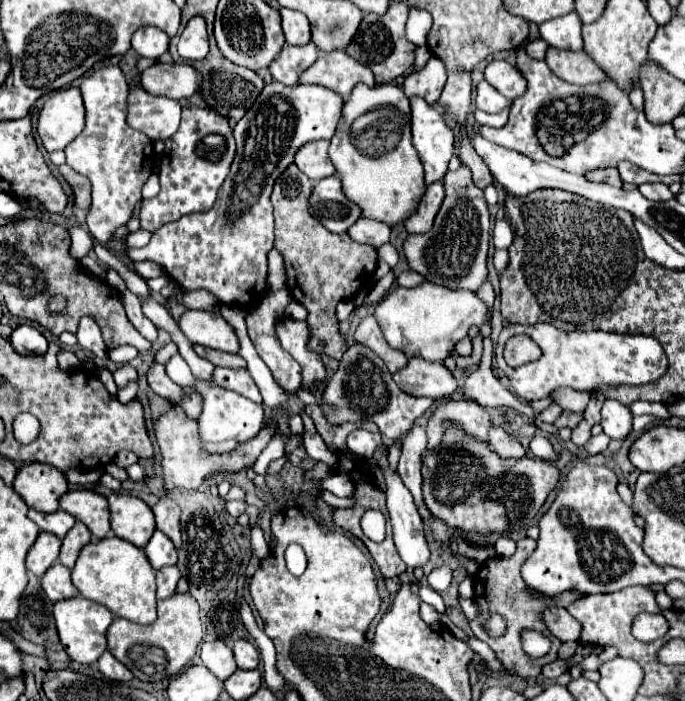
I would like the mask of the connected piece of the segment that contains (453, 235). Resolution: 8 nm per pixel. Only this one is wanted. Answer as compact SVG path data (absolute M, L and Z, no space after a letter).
M462 163L456 171L444 175L446 197L436 215L434 227L426 235L410 235L404 241L404 255L410 269L424 275L428 281L448 289L468 289L476 293L488 279L486 255L490 239L490 213L482 189L472 181L472 173Z

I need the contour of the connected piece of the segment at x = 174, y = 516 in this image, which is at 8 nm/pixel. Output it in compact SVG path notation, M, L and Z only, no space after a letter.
M162 497L154 507L156 517L156 529L160 529L164 535L172 539L176 547L182 545L182 531L180 531L180 507L176 507L176 501L170 497Z

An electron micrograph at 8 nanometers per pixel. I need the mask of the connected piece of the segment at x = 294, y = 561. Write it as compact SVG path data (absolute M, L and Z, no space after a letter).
M292 543L285 551L286 565L290 573L300 576L306 569L307 558L304 550L298 544Z

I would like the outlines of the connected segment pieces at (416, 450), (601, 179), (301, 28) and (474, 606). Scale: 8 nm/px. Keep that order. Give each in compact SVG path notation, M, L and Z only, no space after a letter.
M414 425L410 433L402 439L402 457L398 465L398 473L402 475L402 481L410 489L416 509L424 521L426 527L432 525L432 513L426 509L424 497L422 497L422 459L426 453L426 429L420 425Z
M598 169L598 171L590 171L588 175L586 175L586 179L588 181L594 181L594 183L608 183L608 185L612 185L612 187L622 187L622 179L620 179L620 175L618 175L618 171L616 169Z
M284 7L280 9L280 15L282 15L282 29L284 29L286 43L306 45L310 41L310 23L306 15L294 9L284 9Z
M458 597L458 605L462 607L464 615L466 615L470 621L480 615L480 605L478 605L474 599L460 599L460 597Z

